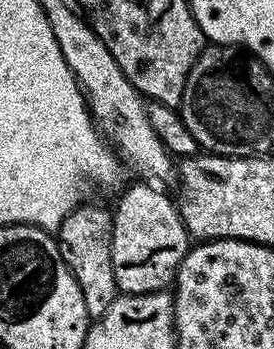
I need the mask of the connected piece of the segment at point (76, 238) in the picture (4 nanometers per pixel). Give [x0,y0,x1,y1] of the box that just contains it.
[56,204,120,319]

